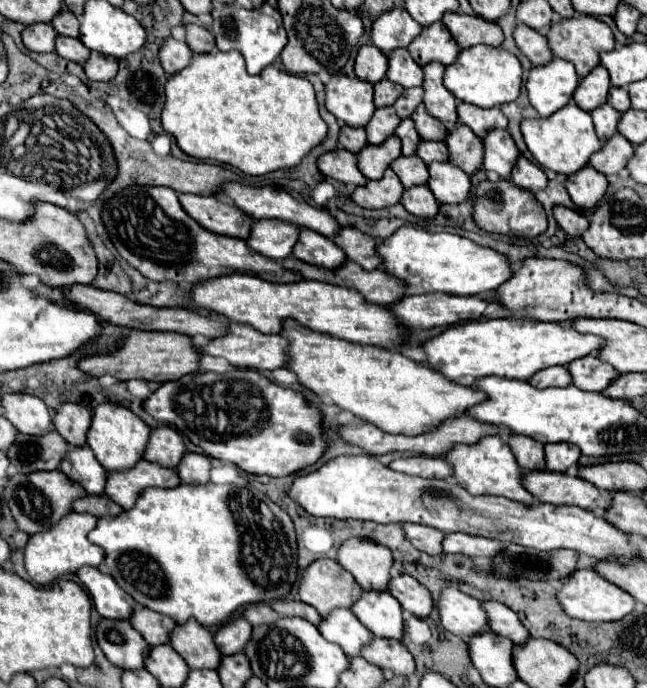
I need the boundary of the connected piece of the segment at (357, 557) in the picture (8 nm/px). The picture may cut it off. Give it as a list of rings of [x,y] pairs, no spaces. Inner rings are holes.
[[[349,538],[337,550],[341,568],[353,574],[363,590],[387,590],[393,556],[389,548],[363,538]]]

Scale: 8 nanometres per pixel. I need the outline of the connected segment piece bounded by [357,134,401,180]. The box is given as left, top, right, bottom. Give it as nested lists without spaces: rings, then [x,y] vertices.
[[[393,134],[381,146],[367,144],[357,154],[357,168],[363,172],[365,178],[377,180],[389,168],[389,162],[393,162],[393,158],[397,158],[397,156],[401,156],[401,142]]]

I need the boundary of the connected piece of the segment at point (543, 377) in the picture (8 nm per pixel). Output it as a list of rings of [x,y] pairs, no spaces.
[[[553,366],[553,370],[541,370],[541,374],[535,374],[529,382],[533,382],[533,386],[569,386],[571,374],[565,366]]]

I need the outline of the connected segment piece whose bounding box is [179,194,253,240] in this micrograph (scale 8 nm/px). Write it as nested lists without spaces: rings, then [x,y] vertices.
[[[181,194],[181,206],[185,212],[195,218],[203,228],[215,234],[233,236],[233,238],[249,238],[249,230],[253,226],[253,218],[247,216],[233,204],[225,204],[215,196],[195,196],[195,194]]]

